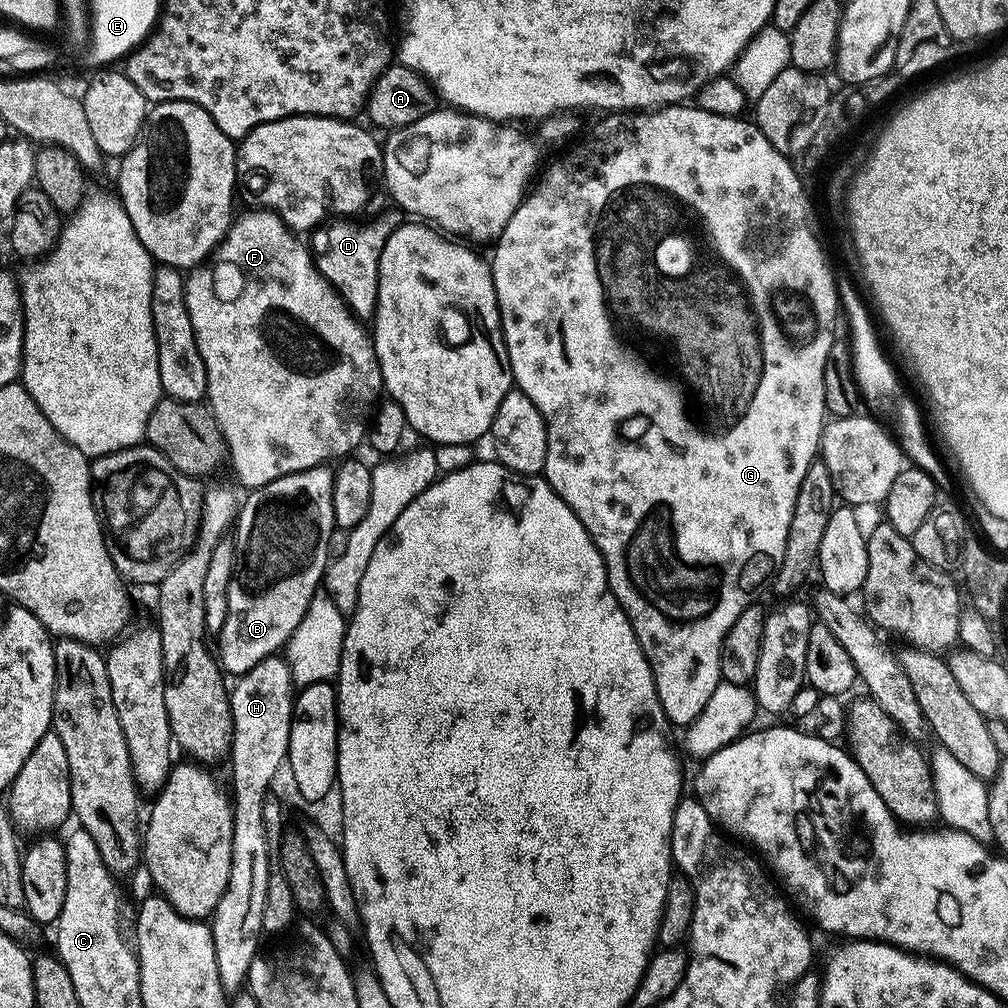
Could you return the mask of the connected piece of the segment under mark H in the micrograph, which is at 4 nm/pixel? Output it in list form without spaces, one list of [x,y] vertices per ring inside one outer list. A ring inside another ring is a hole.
[[[279,655],[268,656],[258,666],[254,666],[239,677],[231,685],[230,703],[232,705],[232,861],[230,862],[230,882],[226,882],[226,890],[213,910],[210,917],[210,927],[214,938],[214,950],[218,962],[218,978],[221,984],[243,985],[248,979],[251,963],[261,951],[260,936],[264,932],[262,926],[262,910],[266,910],[266,886],[270,874],[274,871],[274,860],[268,850],[268,835],[266,822],[262,818],[264,799],[270,794],[268,788],[276,771],[281,771],[288,754],[290,742],[290,726],[292,725],[292,705],[294,703],[294,683],[288,663]]]

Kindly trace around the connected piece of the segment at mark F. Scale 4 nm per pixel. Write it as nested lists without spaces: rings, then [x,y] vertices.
[[[259,211],[244,212],[241,216],[239,213],[220,245],[213,249],[211,256],[203,264],[197,264],[187,273],[184,282],[186,310],[190,314],[190,326],[194,326],[192,340],[198,342],[198,354],[202,354],[202,364],[206,366],[206,404],[211,408],[212,417],[224,436],[226,456],[230,464],[232,460],[232,472],[244,490],[261,488],[286,474],[318,468],[332,462],[328,460],[339,461],[341,458],[351,457],[355,453],[352,451],[360,443],[365,443],[370,417],[381,399],[384,387],[369,329],[356,319],[356,313],[348,308],[346,301],[338,295],[334,286],[330,286],[330,282],[326,282],[326,278],[312,263],[309,245],[300,241],[303,239],[285,224],[277,212]]]

